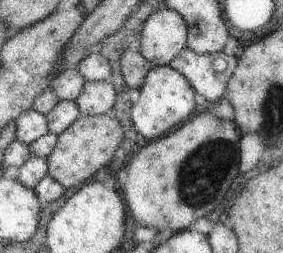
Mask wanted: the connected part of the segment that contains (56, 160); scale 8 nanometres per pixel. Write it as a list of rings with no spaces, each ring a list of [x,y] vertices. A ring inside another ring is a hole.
[[[106,114],[81,115],[71,123],[54,144],[54,149],[45,157],[46,175],[34,185],[32,191],[42,204],[58,199],[68,187],[80,185],[90,179],[94,173],[108,165],[114,159],[114,153],[122,143],[122,127],[115,119],[106,117]]]

